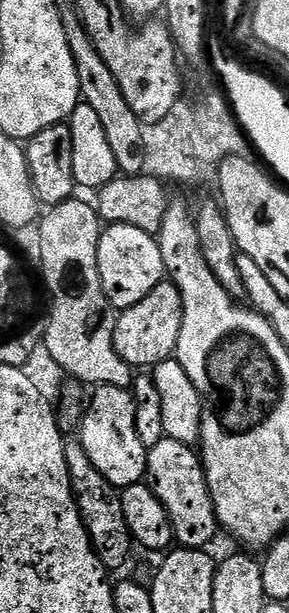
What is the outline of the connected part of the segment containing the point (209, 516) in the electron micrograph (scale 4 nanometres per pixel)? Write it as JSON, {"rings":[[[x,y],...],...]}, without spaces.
{"rings":[[[165,437],[158,445],[147,448],[146,482],[154,497],[162,501],[172,522],[175,542],[181,547],[207,548],[218,532],[214,501],[204,472],[204,461],[195,446]]]}

